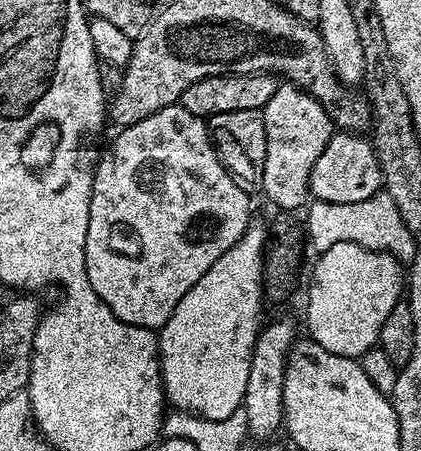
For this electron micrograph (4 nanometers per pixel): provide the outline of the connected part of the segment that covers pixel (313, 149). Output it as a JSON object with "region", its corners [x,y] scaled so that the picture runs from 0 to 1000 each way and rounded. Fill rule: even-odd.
{"region":[[[691,184],[658,186],[651,211],[641,211],[641,228],[627,233],[622,248],[632,273],[625,435],[637,435],[658,455],[658,466],[703,468],[698,463],[734,443],[736,379],[746,379],[755,344],[774,335],[774,317],[789,306],[793,271],[786,248],[724,197]]]}

